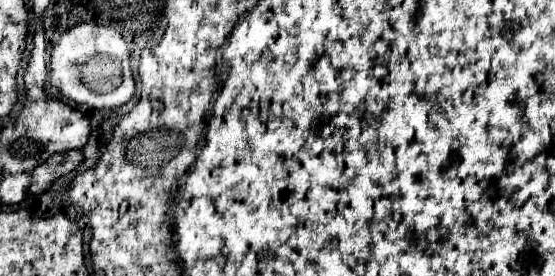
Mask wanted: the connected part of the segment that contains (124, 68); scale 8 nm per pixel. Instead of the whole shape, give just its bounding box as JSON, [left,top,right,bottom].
[51,24,135,108]

